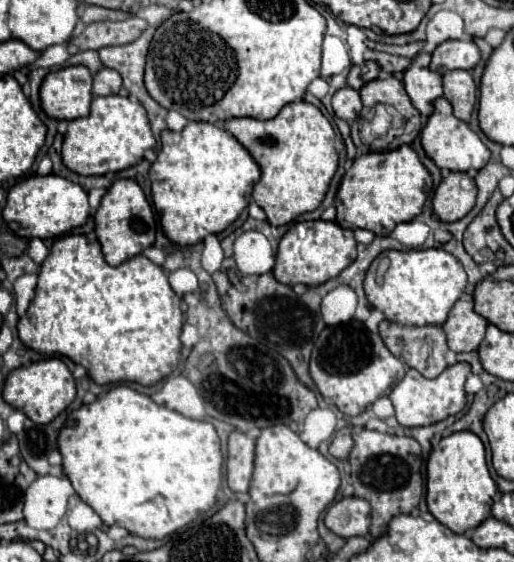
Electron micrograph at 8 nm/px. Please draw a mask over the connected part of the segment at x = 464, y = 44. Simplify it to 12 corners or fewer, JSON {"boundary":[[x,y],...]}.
{"boundary":[[471,39],[443,41],[429,69],[471,71],[481,53]]}

